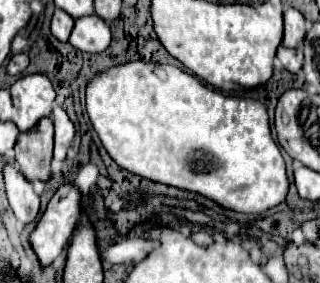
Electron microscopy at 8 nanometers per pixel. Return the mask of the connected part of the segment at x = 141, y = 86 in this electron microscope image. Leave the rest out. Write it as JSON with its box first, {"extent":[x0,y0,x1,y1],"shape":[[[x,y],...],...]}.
{"extent":[86,63,288,215],"shape":[[[124,63],[124,65],[118,65],[118,67],[112,67],[104,73],[98,73],[88,89],[86,89],[86,107],[88,107],[88,115],[90,115],[90,121],[96,129],[96,133],[100,135],[100,141],[102,145],[106,147],[108,155],[126,171],[134,173],[134,175],[140,175],[144,179],[150,179],[150,181],[156,181],[156,183],[164,183],[164,185],[170,185],[170,187],[178,187],[178,189],[186,189],[186,191],[192,191],[192,193],[198,193],[210,201],[216,201],[220,207],[226,207],[226,209],[232,209],[236,213],[246,213],[246,215],[256,215],[256,213],[264,213],[276,205],[280,205],[286,195],[288,195],[288,175],[286,175],[286,163],[282,159],[282,153],[278,149],[278,145],[274,143],[272,139],[272,133],[270,133],[270,125],[268,125],[268,113],[266,113],[266,107],[260,103],[260,101],[254,101],[254,99],[246,99],[246,97],[232,97],[232,95],[224,95],[222,91],[210,87],[210,85],[204,85],[200,83],[194,75],[178,69],[178,67],[172,67],[172,65],[158,65],[158,63]]]}

